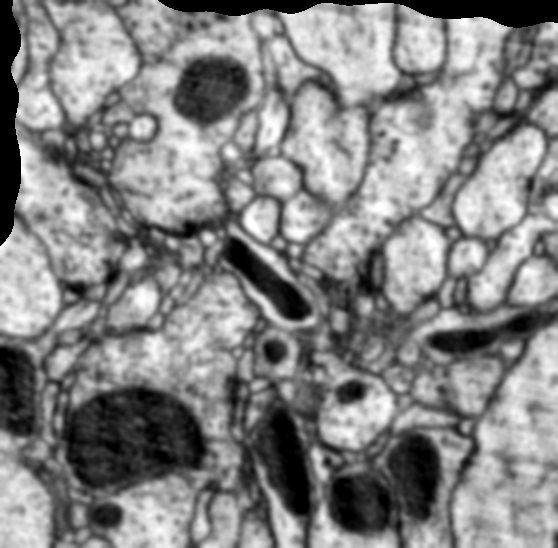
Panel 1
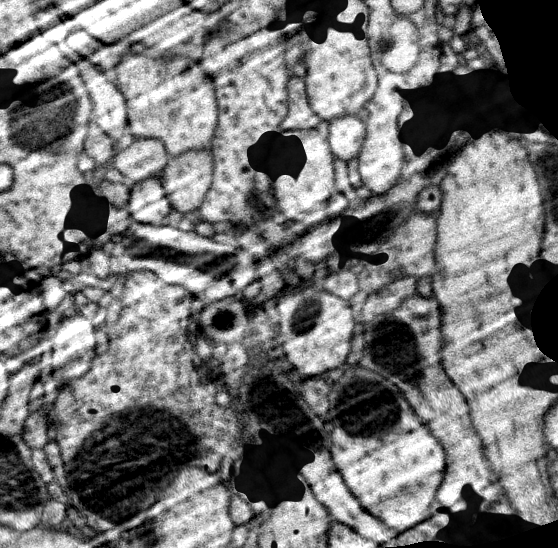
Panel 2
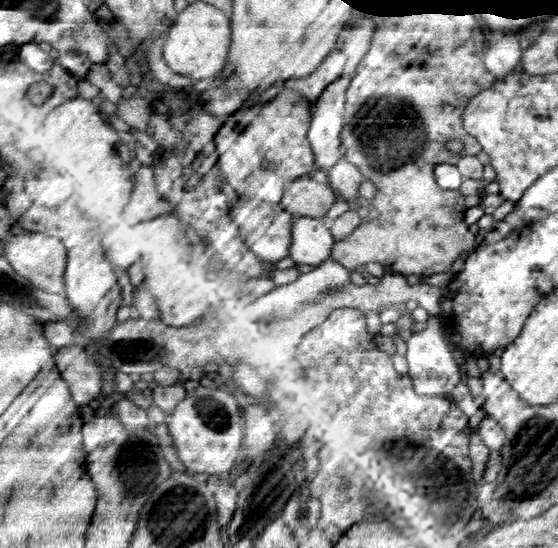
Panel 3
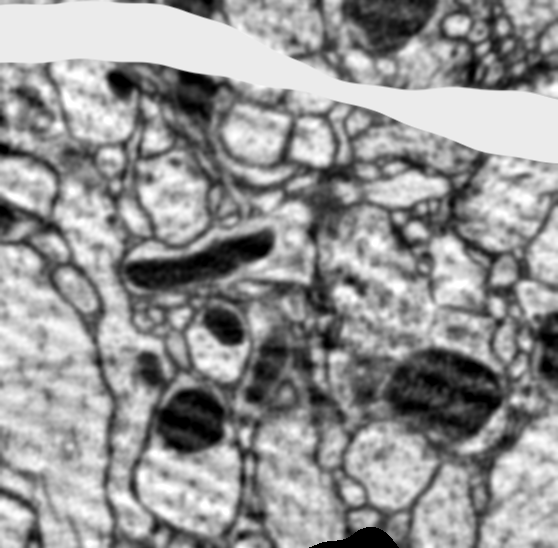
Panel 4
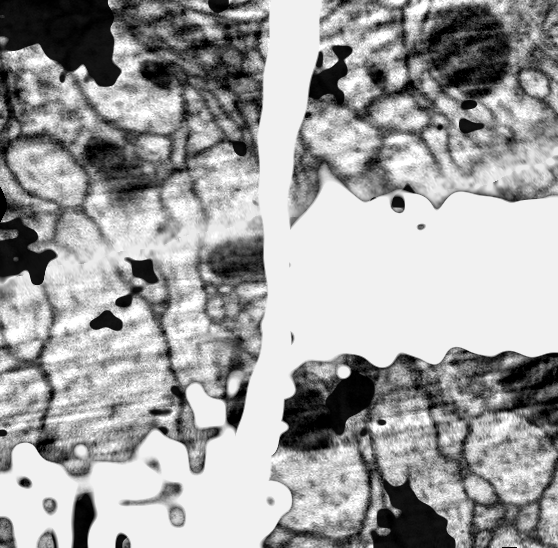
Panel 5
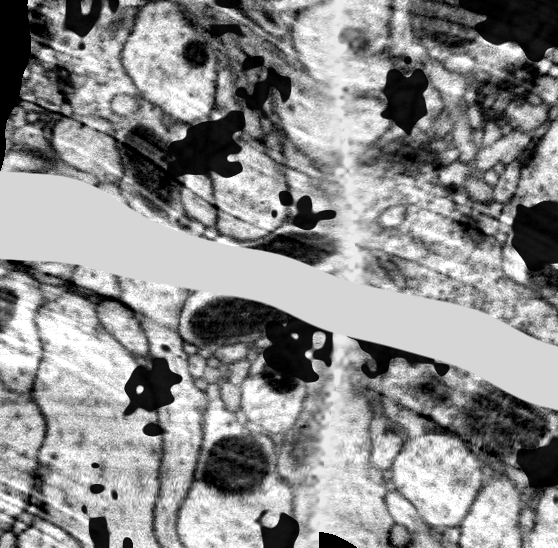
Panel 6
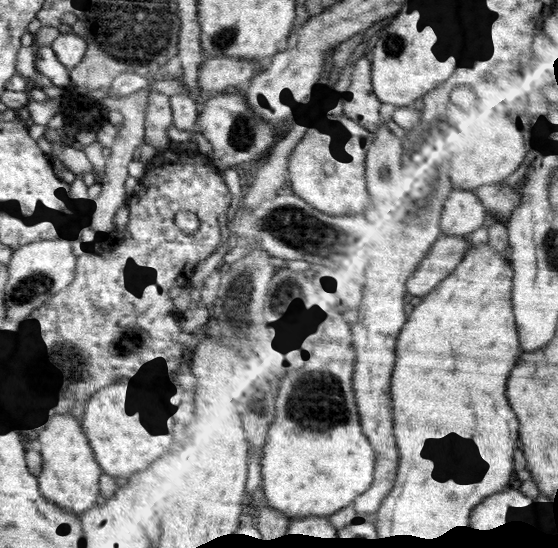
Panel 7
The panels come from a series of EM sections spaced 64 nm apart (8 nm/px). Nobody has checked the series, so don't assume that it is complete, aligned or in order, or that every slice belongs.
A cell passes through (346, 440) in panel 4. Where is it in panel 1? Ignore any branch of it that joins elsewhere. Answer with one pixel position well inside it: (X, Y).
(223, 536)

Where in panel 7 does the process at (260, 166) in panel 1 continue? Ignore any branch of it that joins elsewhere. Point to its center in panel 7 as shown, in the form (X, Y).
(220, 74)

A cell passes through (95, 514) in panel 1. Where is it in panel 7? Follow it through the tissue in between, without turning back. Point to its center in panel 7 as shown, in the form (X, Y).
(125, 424)

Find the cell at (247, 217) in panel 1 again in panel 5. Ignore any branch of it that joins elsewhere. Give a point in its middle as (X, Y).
(408, 161)

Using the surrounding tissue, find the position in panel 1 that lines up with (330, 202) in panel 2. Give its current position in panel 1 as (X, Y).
(424, 301)

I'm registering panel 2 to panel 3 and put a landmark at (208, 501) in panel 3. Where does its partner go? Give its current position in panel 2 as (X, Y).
(333, 399)

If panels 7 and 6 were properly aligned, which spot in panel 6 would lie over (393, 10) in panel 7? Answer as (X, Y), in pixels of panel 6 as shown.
(197, 17)

